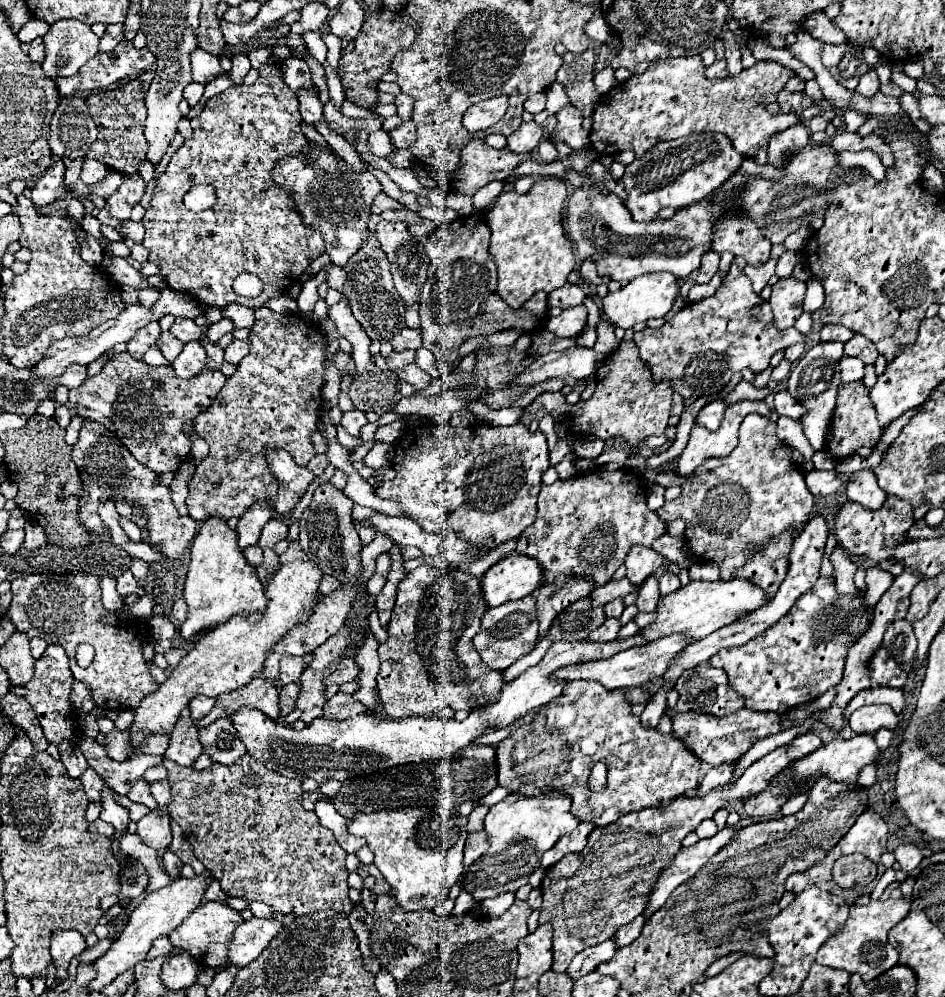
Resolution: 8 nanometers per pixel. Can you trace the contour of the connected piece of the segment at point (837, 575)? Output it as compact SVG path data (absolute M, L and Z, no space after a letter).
M836 547L830 555L830 561L834 565L834 581L836 581L836 591L838 595L858 595L858 589L854 585L854 573L856 565L850 561L850 557L844 553L844 549Z

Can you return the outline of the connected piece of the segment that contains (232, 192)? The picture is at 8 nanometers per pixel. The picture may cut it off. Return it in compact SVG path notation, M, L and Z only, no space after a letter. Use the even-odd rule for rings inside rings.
M264 63L264 65L260 65L258 71L260 71L260 77L258 77L250 87L238 85L238 87L230 87L230 89L226 89L226 91L214 95L212 99L208 99L204 111L200 113L200 117L196 117L196 119L190 121L194 133L192 133L192 137L186 139L184 145L172 155L172 159L170 159L166 171L156 179L154 193L152 193L152 207L146 211L146 215L144 215L144 219L142 219L142 225L146 227L146 235L144 235L142 245L150 251L148 261L152 261L154 265L160 267L160 275L164 277L164 281L166 281L166 285L168 285L170 289L180 291L180 293L186 293L186 295L190 295L192 299L196 299L196 303L206 305L206 307L226 307L226 305L230 305L230 303L240 303L240 305L246 305L246 307L252 307L252 309L254 309L254 307L266 305L268 301L282 297L292 285L296 285L296 283L300 281L300 275L310 267L310 263L312 263L320 253L324 253L324 239L322 239L320 231L314 231L312 227L306 227L306 225L302 223L302 215L300 215L300 211L296 209L296 201L294 201L292 193L290 193L288 189L276 185L274 179L272 179L272 169L276 167L276 163L278 163L282 157L306 155L306 153L312 149L310 141L308 141L306 135L302 133L302 115L300 115L300 109L298 109L298 105L300 105L300 103L298 103L298 97L296 97L296 93L284 83L284 73L282 73L282 67L280 67L280 65L268 65L268 63ZM196 183L214 185L216 195L218 195L214 207L208 209L208 211L202 211L202 213L192 213L192 211L188 211L188 209L184 207L184 203L182 203L182 195L184 195L192 185L196 185ZM240 273L254 273L254 275L258 275L258 277L262 279L262 283L264 283L264 291L262 291L258 297L254 297L254 299L238 297L238 295L232 291L232 281L234 281Z

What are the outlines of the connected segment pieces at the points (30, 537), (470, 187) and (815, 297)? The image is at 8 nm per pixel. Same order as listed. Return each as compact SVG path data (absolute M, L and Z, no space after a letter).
M26 525L24 527L26 531L26 539L24 539L24 549L32 551L32 549L38 549L46 543L46 533L40 525Z
M470 141L462 151L462 173L452 179L452 187L474 195L490 181L506 181L524 163L532 161L532 153L514 153L510 149L492 149L482 141Z
M810 279L808 289L806 289L806 297L804 297L804 313L818 311L822 307L822 303L824 303L822 283L818 279Z

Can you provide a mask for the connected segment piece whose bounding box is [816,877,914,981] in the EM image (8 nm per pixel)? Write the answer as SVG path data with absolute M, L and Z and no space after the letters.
M908 877L898 885L900 897L882 897L878 901L870 901L868 905L854 905L848 921L844 923L842 931L828 937L826 943L820 947L816 953L816 963L834 967L834 969L844 969L848 973L858 973L864 981L870 981L878 977L880 973L888 971L898 963L898 951L888 943L888 931L908 915L910 901L912 901L912 887L914 887L914 877Z

